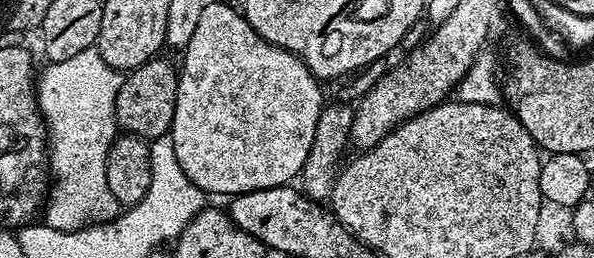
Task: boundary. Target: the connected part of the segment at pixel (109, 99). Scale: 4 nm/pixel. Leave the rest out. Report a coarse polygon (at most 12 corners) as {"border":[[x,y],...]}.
{"border":[[93,48],[39,71],[43,225],[111,222],[106,184],[125,75]]}

